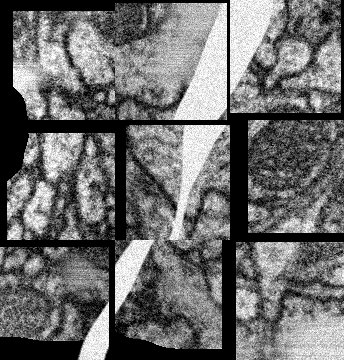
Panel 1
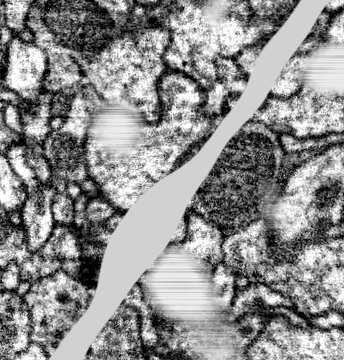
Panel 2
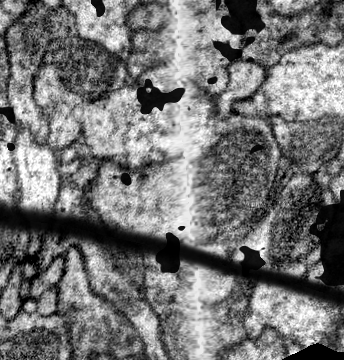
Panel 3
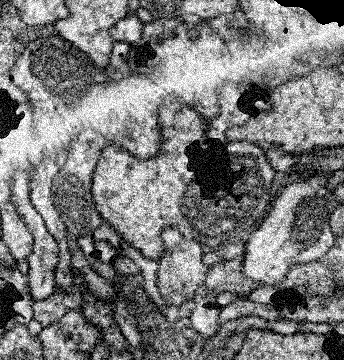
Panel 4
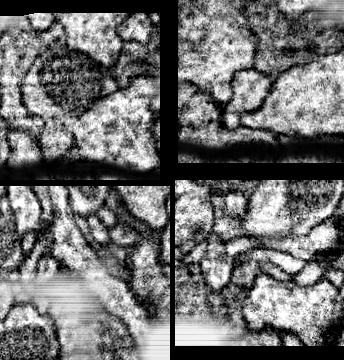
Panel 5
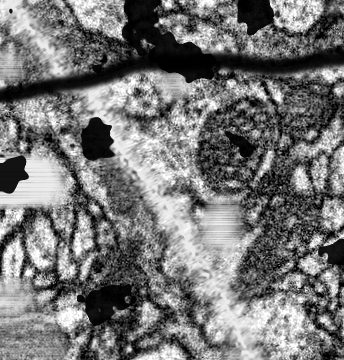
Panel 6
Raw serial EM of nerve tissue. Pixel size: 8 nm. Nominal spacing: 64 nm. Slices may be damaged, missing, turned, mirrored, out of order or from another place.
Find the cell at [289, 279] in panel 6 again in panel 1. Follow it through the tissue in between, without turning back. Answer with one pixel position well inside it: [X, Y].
[318, 291]

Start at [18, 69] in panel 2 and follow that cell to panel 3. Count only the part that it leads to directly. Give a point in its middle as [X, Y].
[40, 186]

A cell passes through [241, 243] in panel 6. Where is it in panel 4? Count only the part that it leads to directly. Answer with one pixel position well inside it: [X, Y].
[298, 231]

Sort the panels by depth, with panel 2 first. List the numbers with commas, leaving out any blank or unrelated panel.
2, 4, 5, 3, 1, 6

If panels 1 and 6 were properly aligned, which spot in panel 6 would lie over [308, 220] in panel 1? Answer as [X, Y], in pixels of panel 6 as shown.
[256, 223]

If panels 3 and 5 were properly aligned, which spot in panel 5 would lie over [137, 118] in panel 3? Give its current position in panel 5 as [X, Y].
[127, 128]

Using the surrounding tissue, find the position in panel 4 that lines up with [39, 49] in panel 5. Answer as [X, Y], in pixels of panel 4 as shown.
[31, 38]

